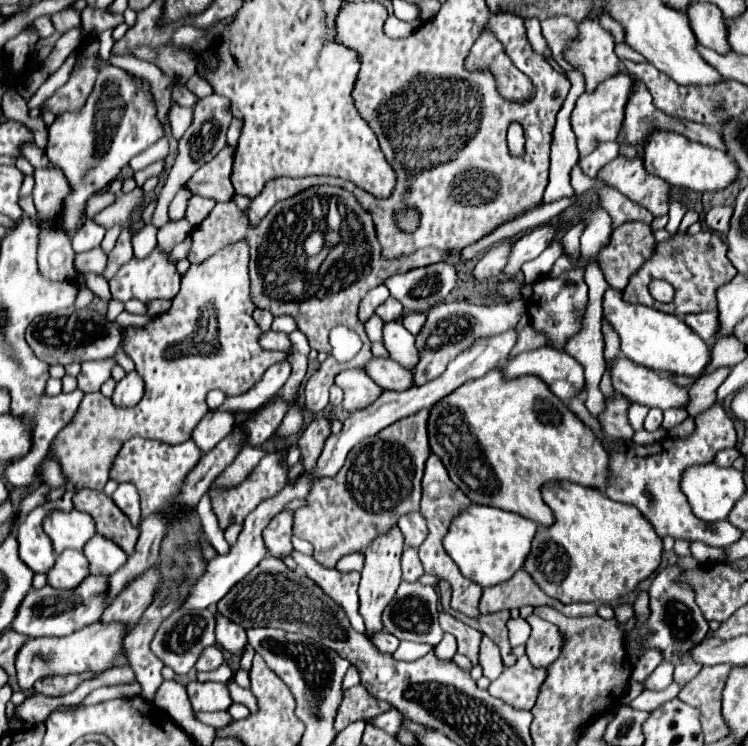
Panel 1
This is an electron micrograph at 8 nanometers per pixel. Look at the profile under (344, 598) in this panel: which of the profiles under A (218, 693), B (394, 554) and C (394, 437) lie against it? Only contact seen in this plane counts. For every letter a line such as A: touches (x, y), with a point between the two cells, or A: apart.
A: apart
B: touches (359, 603)
C: touches (321, 563)

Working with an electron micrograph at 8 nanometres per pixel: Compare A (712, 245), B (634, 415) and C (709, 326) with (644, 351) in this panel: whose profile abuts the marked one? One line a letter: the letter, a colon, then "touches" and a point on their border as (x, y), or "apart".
A: touches (650, 307)
B: apart
C: touches (694, 332)

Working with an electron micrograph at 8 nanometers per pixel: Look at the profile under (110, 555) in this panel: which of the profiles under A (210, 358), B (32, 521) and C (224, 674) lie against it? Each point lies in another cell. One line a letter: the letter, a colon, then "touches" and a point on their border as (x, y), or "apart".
A: apart
B: apart
C: apart

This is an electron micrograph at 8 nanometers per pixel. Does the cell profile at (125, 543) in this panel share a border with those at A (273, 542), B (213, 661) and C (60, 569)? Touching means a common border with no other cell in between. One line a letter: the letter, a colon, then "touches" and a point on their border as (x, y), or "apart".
A: apart
B: apart
C: apart

